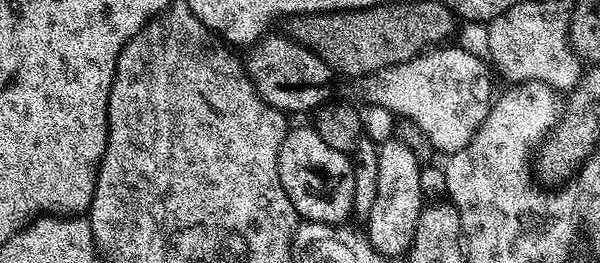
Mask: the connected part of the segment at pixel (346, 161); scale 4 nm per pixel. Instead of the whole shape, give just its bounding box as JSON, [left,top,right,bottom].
[279,127,353,225]

